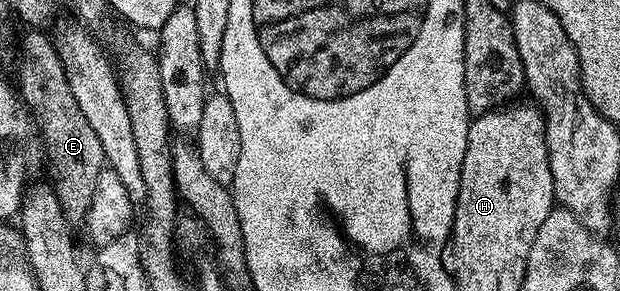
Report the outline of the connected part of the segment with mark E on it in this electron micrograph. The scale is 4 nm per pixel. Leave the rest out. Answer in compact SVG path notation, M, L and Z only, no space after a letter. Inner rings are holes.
M32 29L20 43L20 83L18 94L28 108L36 130L46 148L46 159L52 162L52 171L56 174L54 188L56 196L66 209L80 207L86 209L92 203L92 194L98 177L106 169L102 145L98 142L90 121L78 109L74 93L70 93L70 81L62 69L62 61L56 52L56 44L44 36L40 29Z

